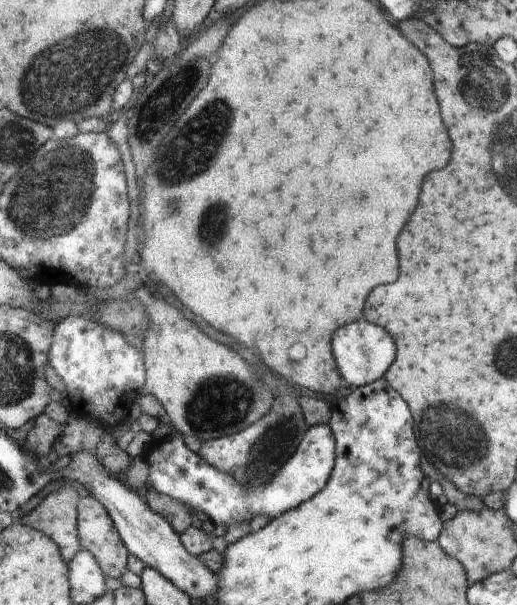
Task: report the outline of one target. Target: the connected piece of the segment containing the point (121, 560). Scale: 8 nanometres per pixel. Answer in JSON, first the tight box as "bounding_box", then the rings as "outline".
{"bounding_box":[78,495,128,578],"outline":[[[83,495],[78,505],[78,530],[82,546],[101,562],[106,576],[120,578],[126,570],[128,550],[110,518],[109,511],[92,495]]]}

